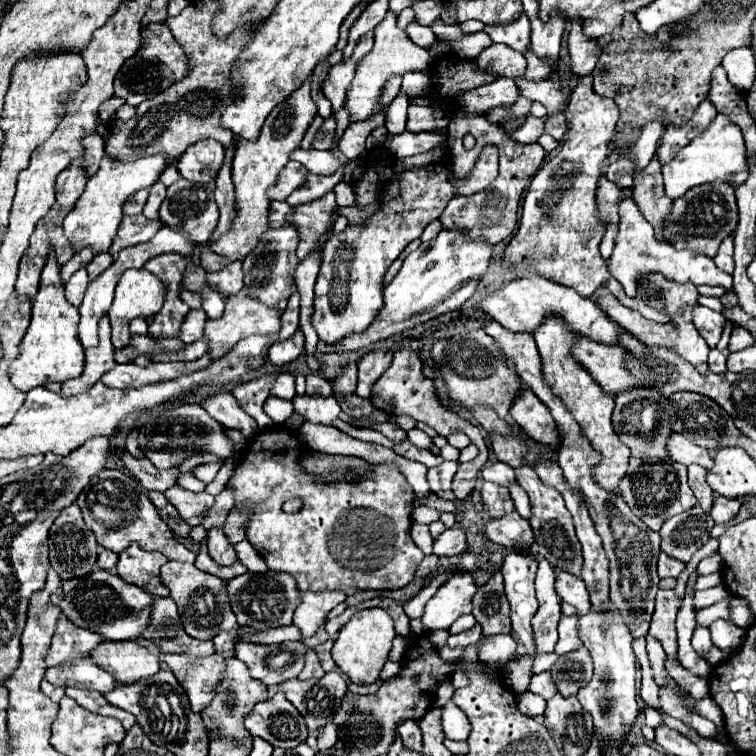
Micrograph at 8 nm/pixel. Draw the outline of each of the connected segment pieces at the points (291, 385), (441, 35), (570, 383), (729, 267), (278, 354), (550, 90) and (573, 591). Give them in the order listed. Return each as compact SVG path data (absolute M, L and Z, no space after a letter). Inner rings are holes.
M283 373L275 379L275 385L271 389L273 397L283 397L283 399L293 399L295 397L295 377L289 373Z
M435 21L431 25L431 29L435 31L437 39L445 39L451 43L451 51L461 57L461 59L475 59L485 47L489 47L493 41L485 31L479 33L463 33L459 25L443 25L439 21Z
M557 313L547 315L541 321L541 325L535 329L535 343L539 347L539 355L543 361L545 379L549 381L549 385L553 385L553 393L557 393L561 397L561 401L569 403L569 409L571 409L573 417L577 417L577 423L581 425L585 437L589 437L589 443L593 445L593 449L597 449L603 455L603 463L597 467L597 481L601 481L601 485L605 485L605 489L613 489L617 493L619 479L627 473L627 461L629 461L631 453L629 453L627 445L621 443L621 439L617 437L617 433L613 431L613 425L611 425L615 395L605 393L601 389L601 385L589 375L589 371L581 363L577 363L573 357L573 347L579 339L583 339L583 335L571 331L567 321L563 317L559 317Z
M733 235L725 237L725 241L723 241L721 247L719 247L719 253L713 257L715 265L717 265L721 271L729 273L729 275L733 273L733 257L731 257L731 253L733 253Z
M297 331L291 339L277 341L277 345L273 345L273 349L269 349L269 361L275 367L281 367L285 363L295 361L301 353L303 353L303 337L301 337L301 331Z
M517 77L515 85L517 85L519 93L525 99L543 103L549 113L557 113L557 111L565 109L565 99L561 95L561 87L559 87L557 79L551 79L551 81L527 81L527 77Z
M559 573L555 581L555 589L563 601L573 605L577 609L577 615L589 613L589 593L585 589L585 583L581 577L569 577L569 573Z

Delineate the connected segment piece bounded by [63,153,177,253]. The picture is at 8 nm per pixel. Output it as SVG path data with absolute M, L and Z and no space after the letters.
M155 153L149 157L141 157L137 161L121 161L117 157L105 155L101 159L101 167L95 175L89 177L87 189L79 197L75 209L67 215L63 221L63 229L75 251L83 247L93 247L95 253L107 251L111 247L111 241L117 233L117 227L121 223L121 207L129 195L133 195L139 189L151 187L155 181L159 181L159 175L169 167L175 165L177 159L171 159L167 153Z

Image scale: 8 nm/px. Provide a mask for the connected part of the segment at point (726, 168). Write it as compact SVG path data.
M717 115L709 127L701 131L689 145L685 145L675 159L671 159L667 165L663 165L663 179L667 187L667 197L673 201L683 197L689 189L711 183L711 181L727 181L733 187L739 187L749 177L749 165L745 159L745 139L741 131L727 119Z

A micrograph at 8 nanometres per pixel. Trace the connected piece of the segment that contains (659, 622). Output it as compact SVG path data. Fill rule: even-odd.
M657 591L657 601L655 601L655 613L651 619L651 629L649 635L655 637L665 653L675 655L677 653L677 635L675 635L675 615L677 609L681 607L681 599L673 591Z

